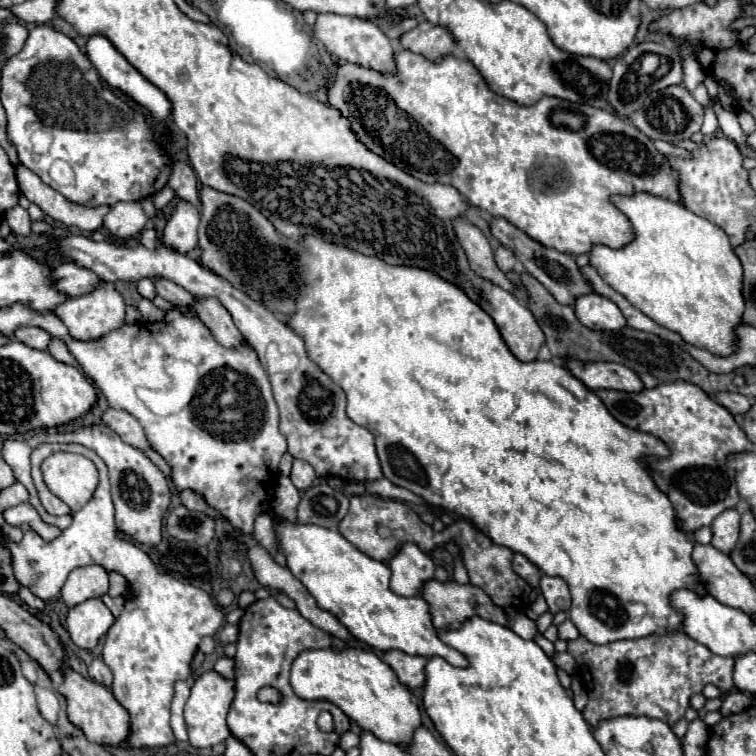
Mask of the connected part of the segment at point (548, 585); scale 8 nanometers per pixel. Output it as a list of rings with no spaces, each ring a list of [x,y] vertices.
[[[543,574],[541,576],[541,592],[543,592],[545,600],[547,600],[549,612],[557,614],[561,610],[569,610],[571,596],[569,596],[569,588],[567,588],[563,578]]]

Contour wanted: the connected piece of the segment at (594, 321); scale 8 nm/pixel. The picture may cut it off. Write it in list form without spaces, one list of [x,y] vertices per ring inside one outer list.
[[[585,294],[573,302],[575,316],[587,324],[591,330],[603,332],[617,332],[625,326],[623,314],[619,312],[617,304],[599,296],[599,294]]]

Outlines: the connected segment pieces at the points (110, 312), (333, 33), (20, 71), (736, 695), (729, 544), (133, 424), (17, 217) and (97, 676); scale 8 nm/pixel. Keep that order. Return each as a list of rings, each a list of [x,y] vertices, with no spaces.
[[[101,282],[97,288],[93,288],[83,296],[67,298],[59,306],[55,306],[53,312],[63,320],[63,324],[67,324],[71,336],[75,336],[77,340],[95,340],[103,332],[111,332],[111,328],[119,328],[119,324],[125,322],[123,296],[115,290],[111,282]]]
[[[319,14],[313,26],[313,34],[333,58],[341,58],[353,64],[363,64],[379,72],[395,72],[393,48],[391,48],[393,44],[383,34],[383,30],[371,20],[359,20],[353,16],[339,16],[339,14]]]
[[[35,26],[23,50],[5,64],[1,76],[1,102],[7,112],[7,140],[15,146],[19,164],[35,172],[69,202],[95,208],[111,206],[119,200],[143,200],[157,194],[169,180],[173,160],[157,142],[143,114],[127,108],[127,102],[113,94],[99,78],[79,46],[51,26]]]
[[[729,692],[729,696],[723,700],[723,704],[719,708],[719,714],[721,716],[731,716],[731,714],[743,712],[751,706],[751,702],[753,702],[753,696],[745,694],[745,692]]]
[[[729,508],[729,510],[723,510],[711,524],[711,530],[713,530],[713,540],[711,544],[729,554],[731,548],[735,548],[735,540],[739,538],[739,512],[737,508]]]
[[[107,408],[101,418],[103,418],[103,424],[109,426],[113,432],[117,432],[123,442],[127,442],[139,450],[149,448],[147,436],[143,436],[143,428],[139,426],[139,422],[129,412]]]
[[[13,206],[3,214],[3,220],[11,226],[11,230],[19,236],[27,236],[31,234],[31,218],[27,214],[25,208],[21,206]]]
[[[95,658],[95,660],[91,662],[91,666],[89,666],[89,676],[91,676],[95,682],[107,686],[107,688],[111,686],[111,680],[113,680],[111,670],[107,668],[107,664],[105,664],[101,658]]]

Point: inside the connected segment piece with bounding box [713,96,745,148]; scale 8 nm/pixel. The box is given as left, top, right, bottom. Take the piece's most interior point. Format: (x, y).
(728, 123)

